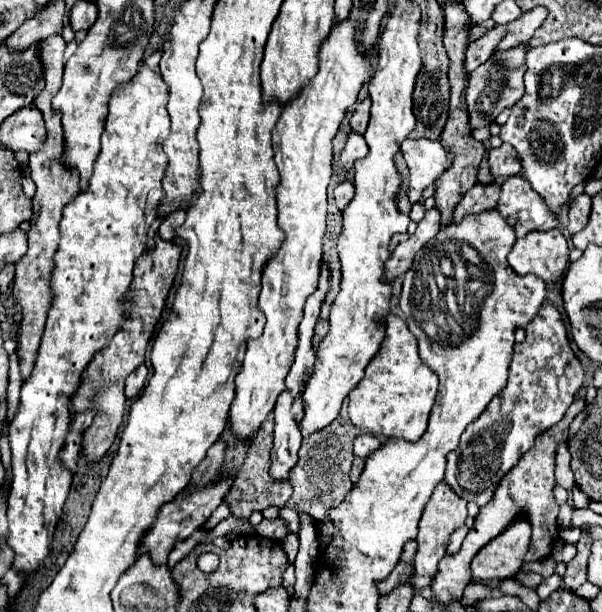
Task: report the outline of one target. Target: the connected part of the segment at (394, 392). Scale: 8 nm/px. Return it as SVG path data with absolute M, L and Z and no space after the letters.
M385 315L385 339L381 351L371 359L365 369L365 377L349 393L349 417L355 427L371 435L399 437L405 441L417 441L429 421L429 411L437 395L437 375L421 361L417 353L417 341L407 329L407 323L397 315Z

